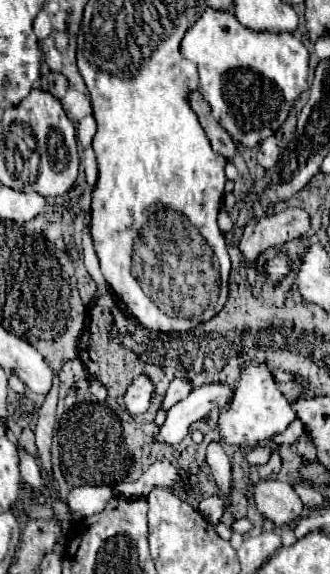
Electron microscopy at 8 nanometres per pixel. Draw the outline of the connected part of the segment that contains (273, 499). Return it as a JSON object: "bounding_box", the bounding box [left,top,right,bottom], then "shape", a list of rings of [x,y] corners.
{"bounding_box":[250,480,304,526],"shape":[[[262,480],[258,484],[250,484],[250,492],[256,508],[276,526],[286,526],[294,522],[294,518],[298,518],[304,506],[292,486],[286,482]]]}

